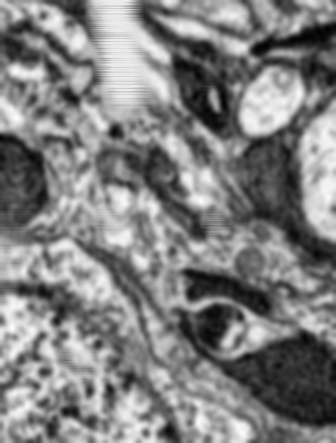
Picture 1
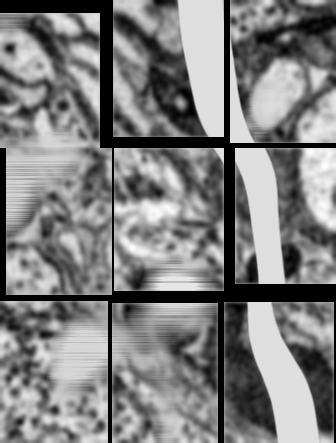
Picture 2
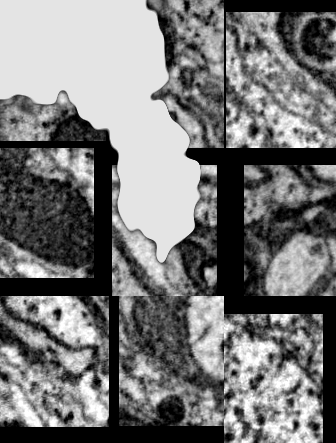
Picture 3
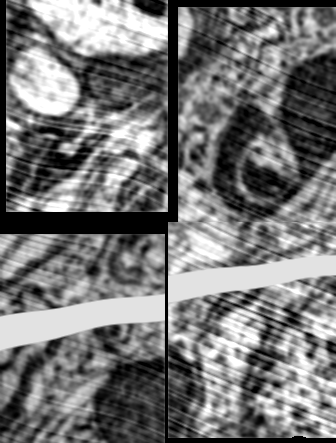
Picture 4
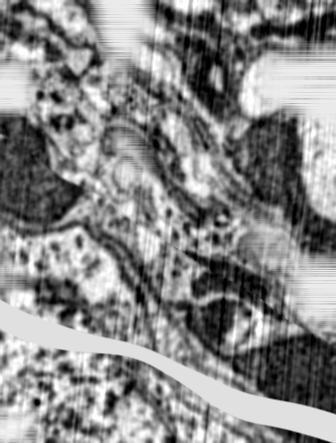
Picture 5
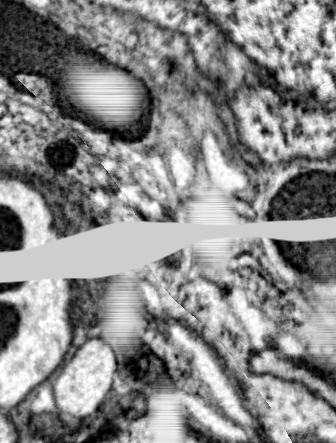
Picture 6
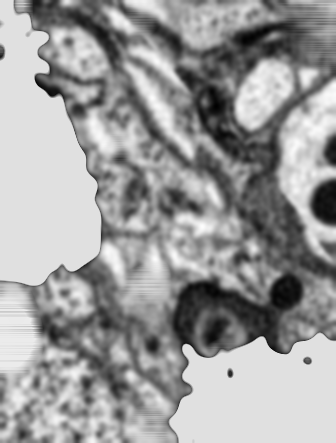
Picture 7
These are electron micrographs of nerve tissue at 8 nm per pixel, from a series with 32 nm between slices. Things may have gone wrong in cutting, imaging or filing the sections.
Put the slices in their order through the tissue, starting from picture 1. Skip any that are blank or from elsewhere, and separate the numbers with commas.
1, 5, 4, 3, 2, 7, 6

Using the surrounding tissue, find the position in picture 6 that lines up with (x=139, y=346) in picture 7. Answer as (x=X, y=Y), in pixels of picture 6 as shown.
(x=183, y=62)

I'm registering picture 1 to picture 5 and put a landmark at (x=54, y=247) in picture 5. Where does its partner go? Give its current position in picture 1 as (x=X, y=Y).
(x=46, y=257)

